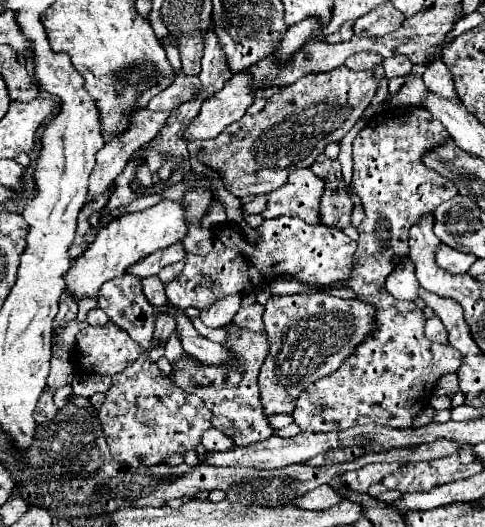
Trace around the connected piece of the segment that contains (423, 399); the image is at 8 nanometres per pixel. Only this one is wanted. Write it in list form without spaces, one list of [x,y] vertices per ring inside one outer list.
[[[425,107],[383,109],[371,117],[367,127],[361,129],[353,141],[353,185],[361,197],[365,219],[359,225],[359,249],[355,253],[355,269],[347,279],[347,285],[361,301],[369,301],[377,307],[375,331],[331,377],[325,377],[301,391],[293,409],[293,419],[303,431],[345,431],[365,423],[385,423],[397,429],[409,429],[413,415],[429,405],[435,381],[445,373],[457,371],[461,365],[461,353],[457,349],[451,345],[435,345],[425,337],[425,315],[415,303],[393,299],[393,295],[383,289],[385,277],[393,271],[393,257],[409,253],[409,227],[415,225],[421,215],[433,211],[443,201],[449,201],[459,193],[451,179],[437,175],[437,171],[429,171],[429,167],[421,163],[433,147],[445,141],[449,141],[445,127],[441,127]]]

